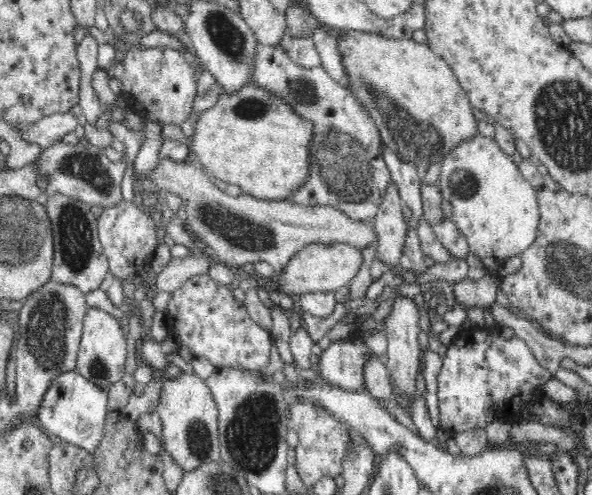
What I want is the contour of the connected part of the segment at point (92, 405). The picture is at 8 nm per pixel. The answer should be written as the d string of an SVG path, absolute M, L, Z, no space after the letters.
M76 371L64 372L51 380L36 410L36 418L41 428L50 432L55 441L61 440L93 452L103 438L109 412L107 403L107 390L99 388Z

